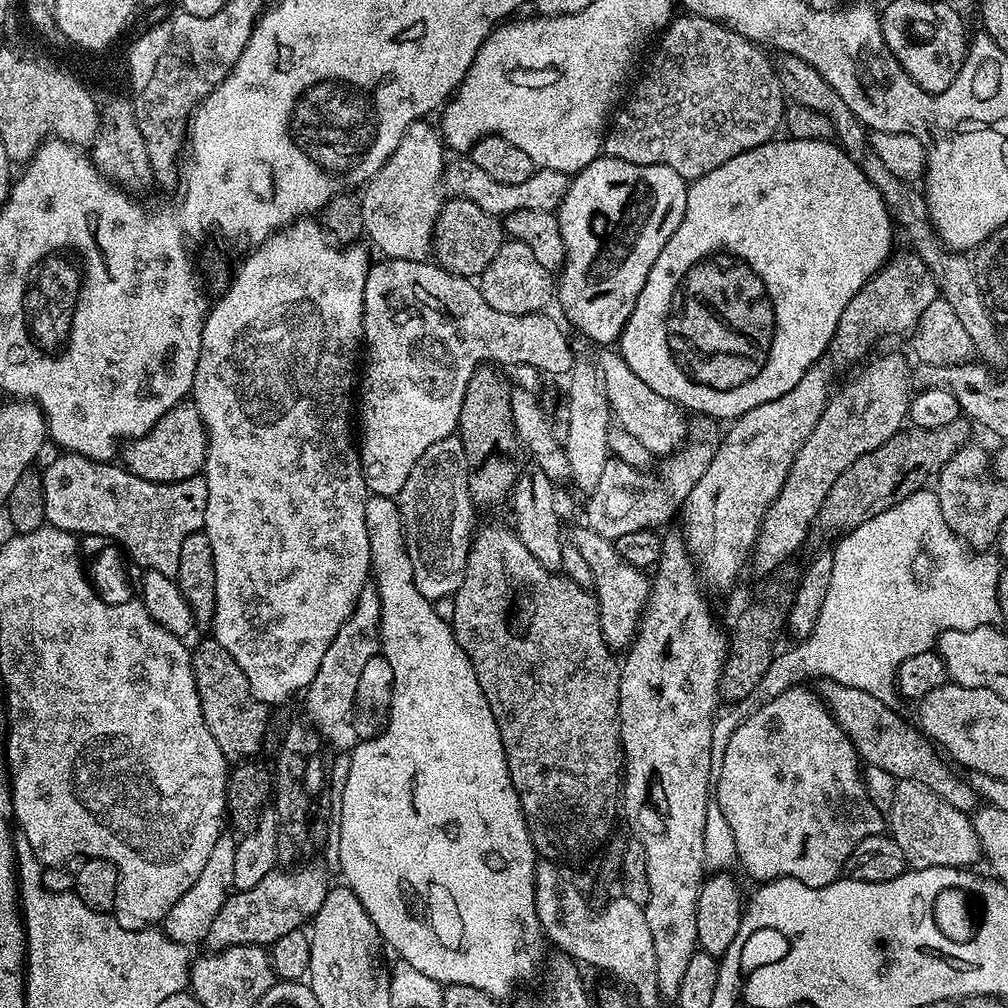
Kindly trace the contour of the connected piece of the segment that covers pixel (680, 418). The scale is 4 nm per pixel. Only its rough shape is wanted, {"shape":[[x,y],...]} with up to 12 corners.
{"shape":[[619,351],[598,363],[611,415],[667,458],[685,443],[685,413],[654,394]]}

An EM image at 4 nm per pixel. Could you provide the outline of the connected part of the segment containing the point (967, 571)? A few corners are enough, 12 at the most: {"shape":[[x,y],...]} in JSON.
{"shape":[[911,492],[843,533],[814,630],[712,721],[804,672],[898,696],[906,658],[1001,619],[1001,561]]}

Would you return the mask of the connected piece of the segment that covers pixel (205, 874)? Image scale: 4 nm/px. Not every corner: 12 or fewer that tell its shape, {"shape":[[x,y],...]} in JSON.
{"shape":[[222,834],[162,931],[193,946],[234,889],[237,841]]}

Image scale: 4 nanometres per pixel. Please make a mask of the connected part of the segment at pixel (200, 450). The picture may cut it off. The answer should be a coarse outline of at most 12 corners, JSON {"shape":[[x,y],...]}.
{"shape":[[194,403],[127,441],[122,464],[173,484],[203,473],[208,431]]}

